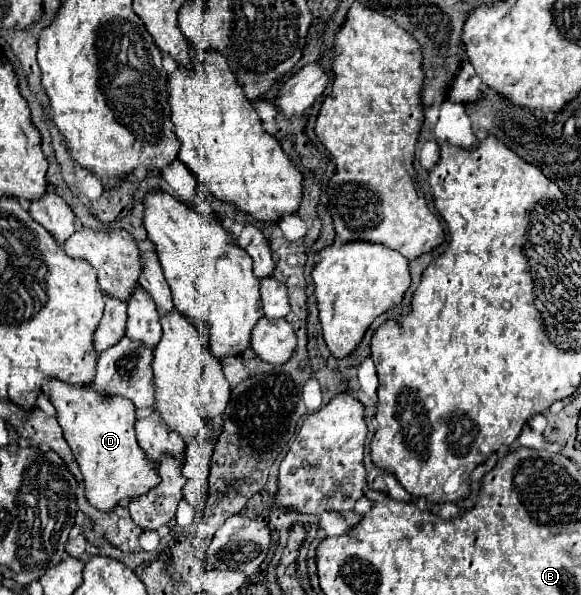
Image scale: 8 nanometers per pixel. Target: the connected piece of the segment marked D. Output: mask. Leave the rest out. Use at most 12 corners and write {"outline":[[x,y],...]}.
{"outline":[[48,380],[98,510],[158,484],[132,400]]}

